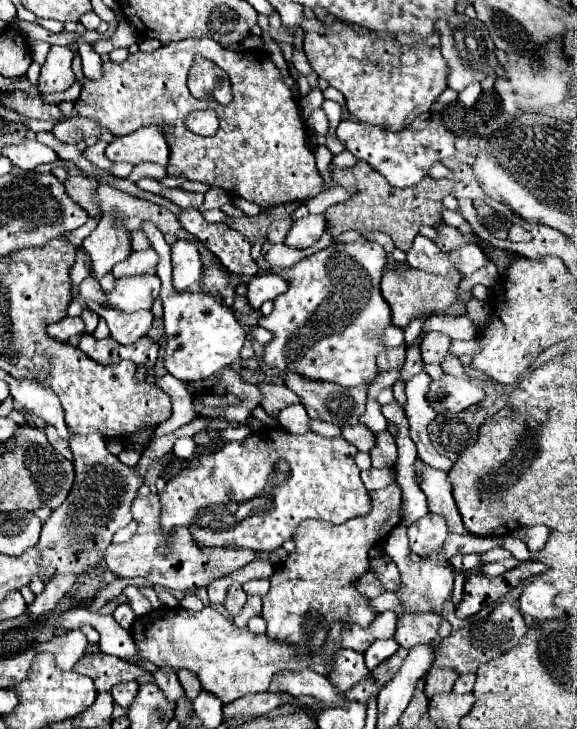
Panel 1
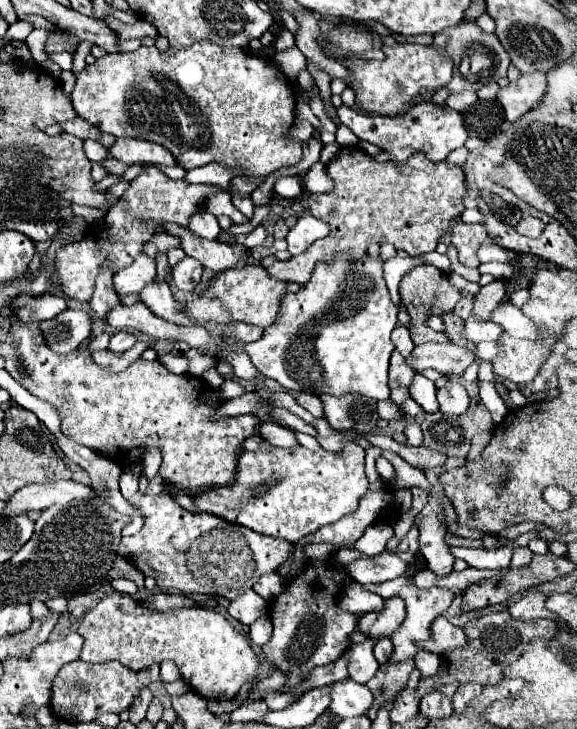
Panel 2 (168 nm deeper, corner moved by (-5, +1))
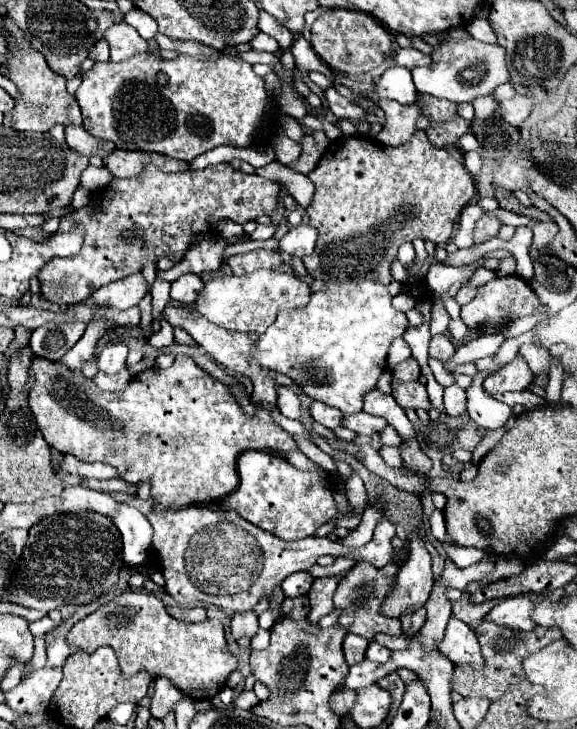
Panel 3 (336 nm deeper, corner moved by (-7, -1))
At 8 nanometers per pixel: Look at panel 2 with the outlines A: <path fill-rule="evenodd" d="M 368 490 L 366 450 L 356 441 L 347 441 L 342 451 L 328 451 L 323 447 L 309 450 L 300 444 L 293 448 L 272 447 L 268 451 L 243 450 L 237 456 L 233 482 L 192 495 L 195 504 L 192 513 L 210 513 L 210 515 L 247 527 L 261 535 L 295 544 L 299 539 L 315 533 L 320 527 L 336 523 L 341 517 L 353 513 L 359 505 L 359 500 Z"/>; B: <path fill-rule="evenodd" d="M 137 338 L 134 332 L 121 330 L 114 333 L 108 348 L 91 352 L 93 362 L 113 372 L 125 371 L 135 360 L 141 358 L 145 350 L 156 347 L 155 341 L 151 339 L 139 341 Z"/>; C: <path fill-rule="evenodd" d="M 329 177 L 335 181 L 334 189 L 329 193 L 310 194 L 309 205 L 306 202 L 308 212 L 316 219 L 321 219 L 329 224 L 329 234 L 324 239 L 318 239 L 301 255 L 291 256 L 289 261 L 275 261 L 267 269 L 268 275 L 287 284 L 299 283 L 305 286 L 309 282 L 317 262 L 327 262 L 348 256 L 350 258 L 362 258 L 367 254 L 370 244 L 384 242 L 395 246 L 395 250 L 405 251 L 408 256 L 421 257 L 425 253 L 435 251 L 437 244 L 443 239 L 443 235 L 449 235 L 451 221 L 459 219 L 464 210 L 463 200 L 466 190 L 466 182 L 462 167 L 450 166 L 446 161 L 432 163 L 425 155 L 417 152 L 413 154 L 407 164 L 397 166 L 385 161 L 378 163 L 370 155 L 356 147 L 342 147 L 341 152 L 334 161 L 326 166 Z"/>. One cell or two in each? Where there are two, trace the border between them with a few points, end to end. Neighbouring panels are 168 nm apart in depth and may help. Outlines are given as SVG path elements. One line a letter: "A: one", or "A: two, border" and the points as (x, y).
A: one
B: two, border (137, 339), (132, 346), (120, 353), (108, 349)
C: one

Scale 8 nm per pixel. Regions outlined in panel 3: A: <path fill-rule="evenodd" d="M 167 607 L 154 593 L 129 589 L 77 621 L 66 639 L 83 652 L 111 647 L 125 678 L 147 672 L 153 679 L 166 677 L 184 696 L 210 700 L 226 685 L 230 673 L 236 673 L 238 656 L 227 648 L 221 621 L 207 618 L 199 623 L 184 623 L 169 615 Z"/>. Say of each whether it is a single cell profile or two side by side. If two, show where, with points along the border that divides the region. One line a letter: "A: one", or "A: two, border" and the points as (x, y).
A: one

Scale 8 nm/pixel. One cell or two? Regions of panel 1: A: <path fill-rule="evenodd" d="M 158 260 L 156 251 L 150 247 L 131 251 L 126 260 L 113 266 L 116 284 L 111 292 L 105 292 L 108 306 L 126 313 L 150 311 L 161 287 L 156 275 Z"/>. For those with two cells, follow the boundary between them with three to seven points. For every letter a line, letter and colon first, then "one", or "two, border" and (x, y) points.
A: two, border (155, 275), (130, 275), (116, 279)

